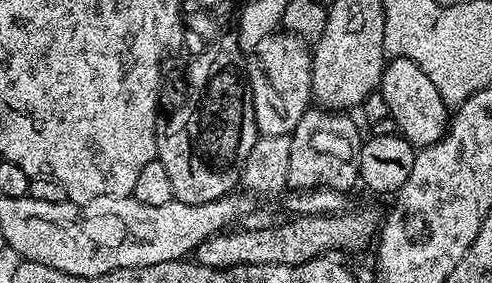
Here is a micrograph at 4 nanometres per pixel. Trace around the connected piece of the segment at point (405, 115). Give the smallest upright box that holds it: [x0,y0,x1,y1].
[378,58,449,148]

